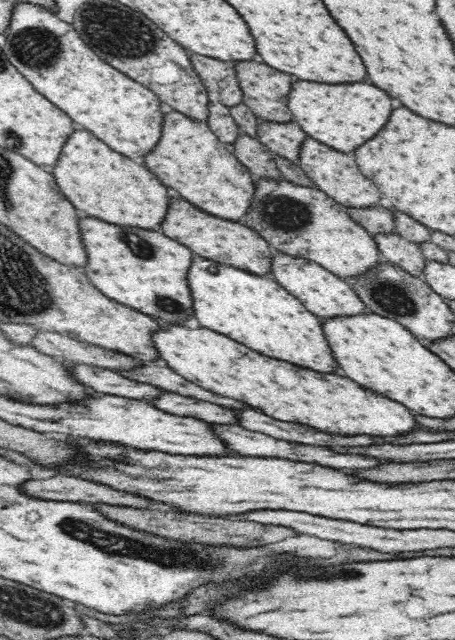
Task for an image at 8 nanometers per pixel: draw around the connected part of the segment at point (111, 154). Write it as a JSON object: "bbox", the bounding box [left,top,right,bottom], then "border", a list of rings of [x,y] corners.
{"bbox":[49,126,172,231],"border":[[[75,126],[73,133],[66,139],[65,145],[62,145],[58,160],[49,169],[58,187],[60,187],[60,191],[80,214],[96,217],[116,225],[128,225],[134,228],[161,231],[162,219],[164,219],[170,208],[169,197],[172,193],[171,190],[158,180],[157,176],[145,165],[140,165],[134,160],[114,151],[92,132]]]}

